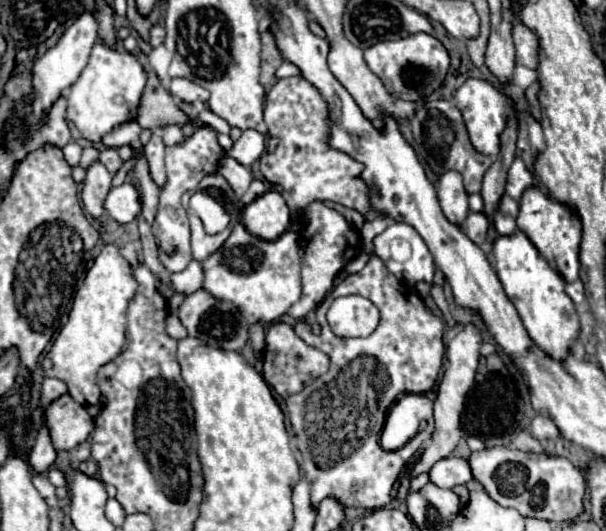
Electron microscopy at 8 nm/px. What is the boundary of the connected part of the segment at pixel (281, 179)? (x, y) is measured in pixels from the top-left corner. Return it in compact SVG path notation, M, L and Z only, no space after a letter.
M300 76L278 80L272 86L270 96L266 96L264 122L268 126L270 136L276 136L280 142L274 152L264 152L260 156L260 172L264 174L264 180L270 182L282 194L282 198L286 200L290 210L304 210L310 202L330 200L330 202L338 202L346 208L358 210L360 214L364 214L366 220L376 218L376 212L370 210L366 184L358 178L358 174L362 172L362 164L352 160L348 154L332 150L328 146L328 106L326 106L326 100L318 94L318 90L312 84L308 84Z

